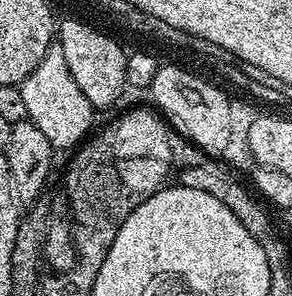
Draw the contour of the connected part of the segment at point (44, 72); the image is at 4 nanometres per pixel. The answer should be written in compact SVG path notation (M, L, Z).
M57 43L47 48L47 53L39 60L37 67L19 86L19 94L25 103L29 120L45 131L45 139L49 139L55 150L74 150L92 132L91 104L89 99L85 99L81 87L77 87L77 79L73 79L69 63L65 63L65 55Z

